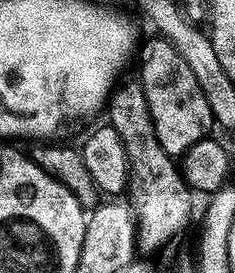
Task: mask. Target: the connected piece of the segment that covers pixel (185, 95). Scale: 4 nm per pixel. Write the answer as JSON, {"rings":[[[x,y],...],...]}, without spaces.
{"rings":[[[153,35],[142,47],[139,80],[143,87],[143,95],[147,99],[147,107],[151,111],[155,139],[159,139],[159,147],[163,147],[163,151],[167,151],[169,157],[184,158],[186,151],[195,147],[195,143],[210,136],[215,122],[211,115],[211,107],[207,104],[207,95],[203,95],[199,79],[195,79],[191,67],[187,67],[187,59],[183,59],[183,55],[170,41],[166,41],[160,35]]]}

